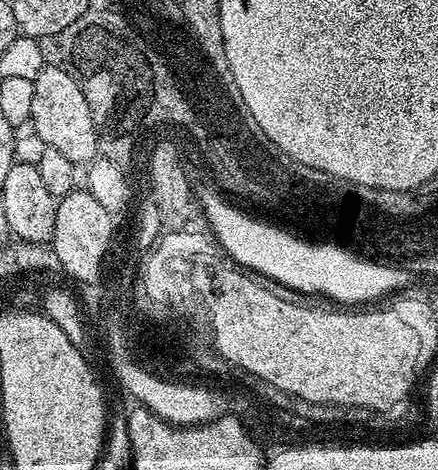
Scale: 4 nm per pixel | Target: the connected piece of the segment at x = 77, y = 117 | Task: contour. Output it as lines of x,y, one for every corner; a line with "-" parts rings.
45,65
34,81
34,107
32,108
33,126
47,148
59,151
74,163
88,163
97,156
96,128
82,95
82,87
66,71
53,65

